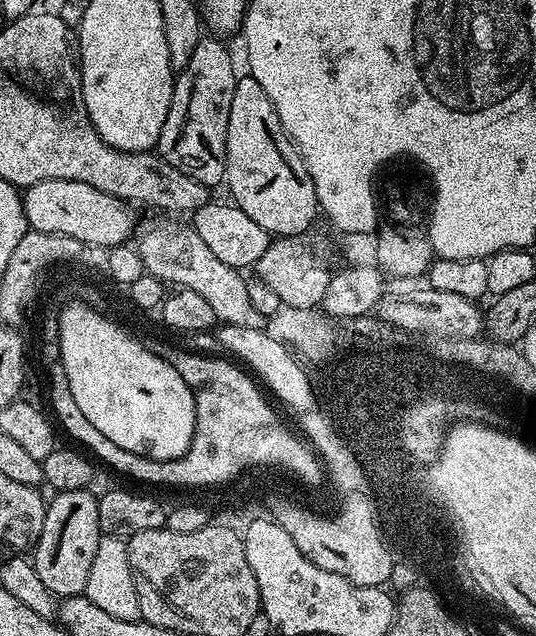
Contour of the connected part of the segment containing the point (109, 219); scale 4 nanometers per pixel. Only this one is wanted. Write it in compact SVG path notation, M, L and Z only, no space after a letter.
M67 179L40 181L24 190L23 207L30 229L55 235L67 235L81 242L85 247L124 245L135 233L132 213L134 210L115 195L107 195L87 183Z

